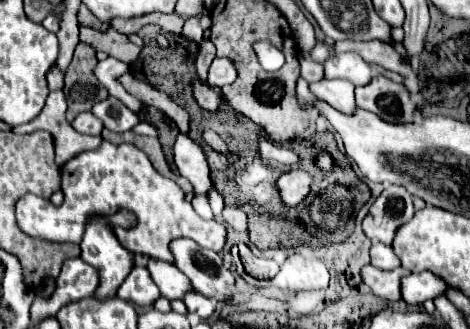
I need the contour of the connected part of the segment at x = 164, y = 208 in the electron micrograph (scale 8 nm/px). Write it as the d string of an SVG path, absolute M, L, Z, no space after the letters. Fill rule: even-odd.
M102 143L100 149L84 152L62 167L64 203L54 207L50 201L26 194L16 203L16 223L32 239L52 243L80 243L86 225L92 217L104 217L118 209L136 213L138 225L132 231L114 227L116 239L130 253L146 255L150 259L174 263L170 243L178 237L188 237L198 245L222 251L226 245L226 225L218 221L204 221L196 215L192 205L184 199L184 191L172 181L154 171L144 151L134 145Z

